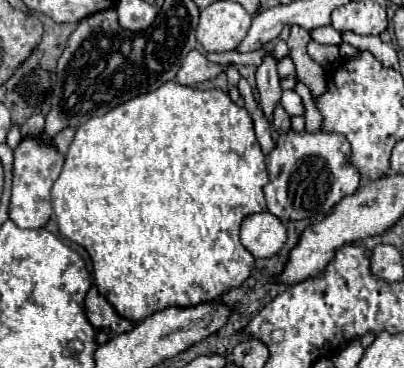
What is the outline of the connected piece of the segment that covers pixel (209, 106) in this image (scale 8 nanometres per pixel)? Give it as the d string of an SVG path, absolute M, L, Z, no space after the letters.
M168 81L152 93L138 95L138 97L122 103L120 107L114 107L112 111L108 111L102 117L88 119L84 125L80 125L76 129L74 141L70 143L66 159L64 159L62 173L52 187L52 205L54 205L54 213L58 217L60 233L66 239L76 241L90 253L90 259L94 265L94 283L96 283L98 291L110 301L110 305L122 317L126 317L130 321L140 321L140 319L144 319L156 311L162 311L170 305L192 307L192 305L200 305L200 303L218 299L228 289L240 287L248 279L248 275L254 267L254 257L240 243L240 223L250 213L266 211L266 199L264 199L264 191L262 191L266 183L268 183L268 173L266 173L264 153L260 151L260 145L256 141L252 117L248 115L248 111L244 107L238 107L236 103L232 103L228 93L224 93L224 91L218 91L218 89L202 91L202 89L184 87L174 81Z

